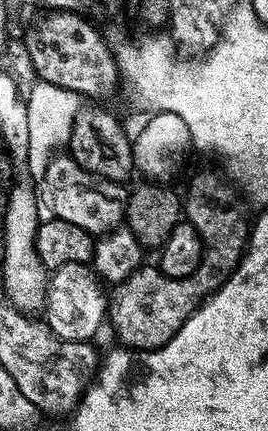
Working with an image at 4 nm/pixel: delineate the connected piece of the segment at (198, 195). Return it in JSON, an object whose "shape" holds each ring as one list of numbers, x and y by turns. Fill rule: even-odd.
{"shape":[[202,170,191,180,184,193,185,217,196,220,200,227,204,251,202,263,194,269,192,276,169,278,157,268,139,268,125,281,117,283,115,290,118,291,114,296,112,294,112,316,114,312,114,330,123,347,140,351,155,350,168,344,168,340,180,332,184,320,188,320,188,316,192,316,192,312,196,312,213,291,222,287,230,273,238,267,252,226,248,218,246,222,243,195,234,191,235,183,231,182,225,182,210,170]]}

